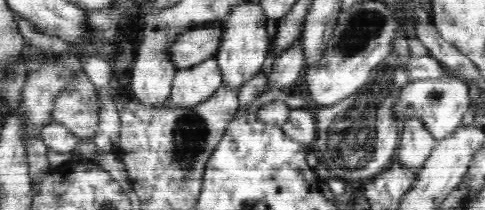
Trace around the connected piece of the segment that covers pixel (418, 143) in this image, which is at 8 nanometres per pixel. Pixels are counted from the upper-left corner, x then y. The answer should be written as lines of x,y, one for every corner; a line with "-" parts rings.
408,119
400,127
400,145
395,160
404,171
416,175
435,150
437,143
418,119

